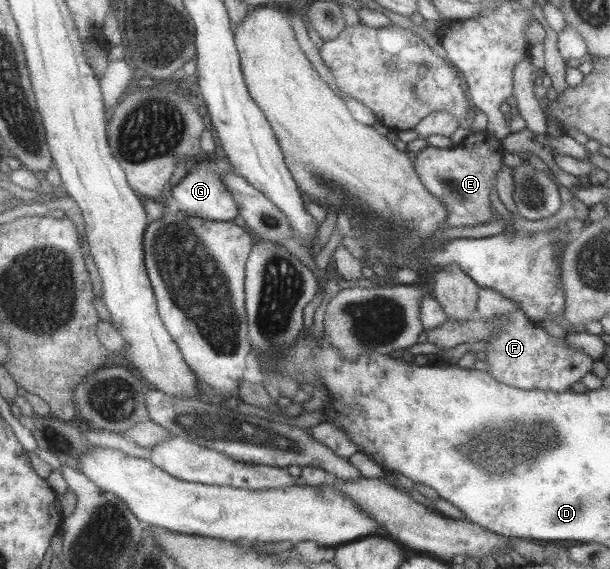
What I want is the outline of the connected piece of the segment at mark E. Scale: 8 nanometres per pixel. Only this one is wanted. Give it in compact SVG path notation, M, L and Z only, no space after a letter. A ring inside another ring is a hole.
M486 131L469 133L461 143L450 148L433 148L427 146L416 153L413 160L413 171L429 194L433 195L443 209L447 211L447 219L440 222L438 231L447 228L465 228L477 226L494 217L490 196L495 193L497 172L504 166L504 151L499 138Z

